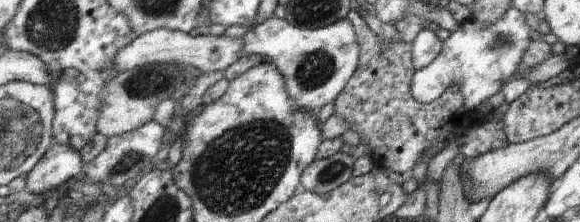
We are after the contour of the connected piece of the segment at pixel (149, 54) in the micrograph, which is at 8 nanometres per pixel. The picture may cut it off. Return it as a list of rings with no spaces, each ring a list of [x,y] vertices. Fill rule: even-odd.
[[[162,27],[155,31],[140,35],[126,49],[122,49],[115,58],[117,72],[132,70],[147,64],[174,63],[186,65],[202,72],[216,72],[216,70],[226,70],[234,62],[242,58],[244,50],[244,40],[241,38],[231,38],[225,35],[200,35],[191,36],[184,31]]]

